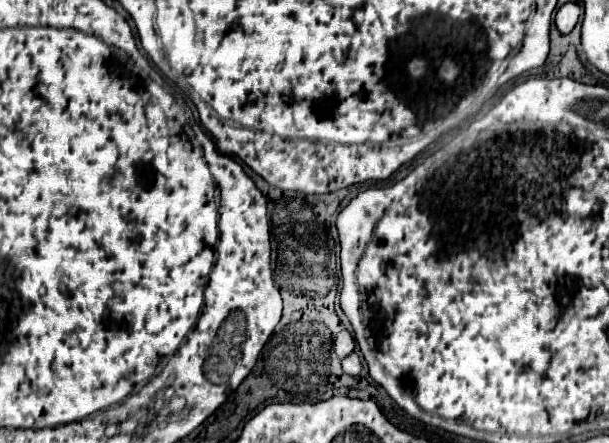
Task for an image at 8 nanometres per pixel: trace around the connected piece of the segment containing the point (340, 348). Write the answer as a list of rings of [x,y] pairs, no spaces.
[[[343,330],[343,332],[339,332],[339,334],[335,336],[333,346],[335,346],[335,354],[337,354],[339,358],[345,358],[345,356],[349,356],[349,354],[353,352],[355,340],[353,340],[353,336],[351,336],[347,330]]]

